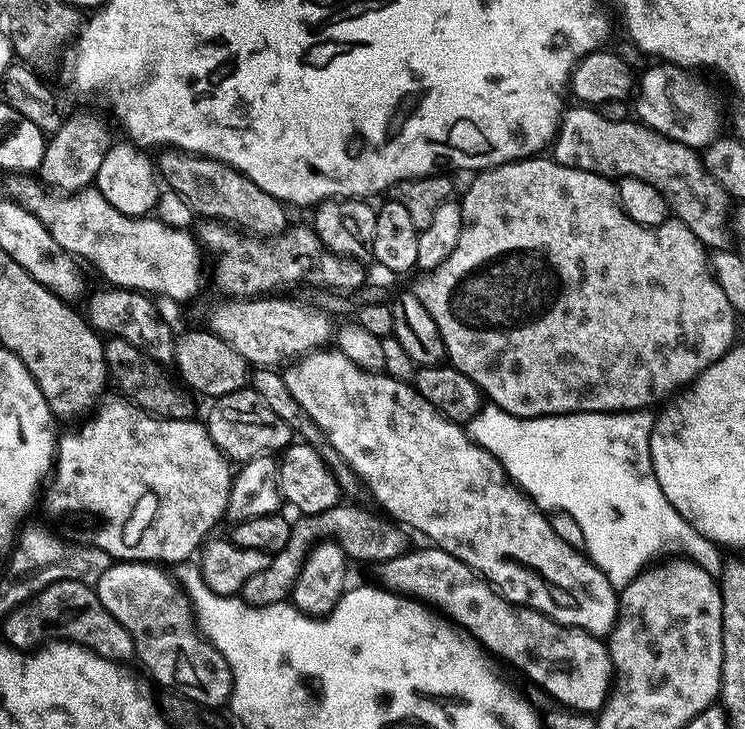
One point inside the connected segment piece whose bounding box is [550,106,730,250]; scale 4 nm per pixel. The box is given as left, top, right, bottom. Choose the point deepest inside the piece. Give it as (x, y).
(585, 139)

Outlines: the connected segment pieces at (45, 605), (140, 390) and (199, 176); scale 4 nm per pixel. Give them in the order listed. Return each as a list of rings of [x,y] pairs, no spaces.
[[[59,580],[46,586],[38,595],[32,596],[25,604],[19,604],[3,617],[2,624],[3,639],[22,652],[30,652],[53,642],[67,642],[89,648],[107,660],[128,662],[136,656],[136,643],[126,626],[122,626],[122,622],[118,622],[106,606],[102,606],[95,587],[81,580]]]
[[[117,336],[104,340],[104,357],[108,367],[108,379],[114,385],[121,397],[132,401],[135,407],[141,408],[150,416],[159,416],[161,420],[193,419],[192,404],[172,385],[165,369],[149,356],[139,352],[130,342]]]
[[[164,150],[158,160],[163,183],[178,193],[192,207],[197,217],[218,220],[235,226],[256,238],[275,238],[289,227],[285,205],[275,200],[262,186],[254,186],[250,178],[209,156],[198,156],[179,150]]]

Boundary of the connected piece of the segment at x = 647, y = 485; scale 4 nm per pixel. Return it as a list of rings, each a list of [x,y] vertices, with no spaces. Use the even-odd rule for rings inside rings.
[[[484,406],[473,420],[468,421],[466,431],[474,443],[482,446],[482,450],[494,454],[494,458],[503,466],[505,476],[525,496],[529,497],[531,492],[556,492],[556,504],[560,504],[560,512],[566,508],[576,512],[576,496],[580,496],[580,492],[604,492],[604,496],[608,496],[604,504],[612,508],[612,544],[636,544],[636,552],[648,552],[652,561],[665,554],[679,554],[702,566],[702,570],[706,570],[706,574],[718,582],[723,581],[726,573],[725,553],[705,536],[698,534],[698,530],[694,530],[694,526],[690,526],[690,522],[686,522],[682,514],[670,506],[666,494],[662,494],[662,486],[652,484],[652,476],[644,476],[644,468],[648,468],[648,464],[632,464],[636,456],[632,456],[628,448],[651,448],[648,410],[571,412],[565,416],[522,418],[495,406]]]

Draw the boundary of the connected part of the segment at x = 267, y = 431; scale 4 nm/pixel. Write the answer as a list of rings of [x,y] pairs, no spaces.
[[[245,386],[228,395],[219,396],[211,403],[213,406],[208,412],[206,427],[211,440],[229,461],[241,464],[283,451],[291,443],[294,434],[289,425],[261,402],[256,390]]]

